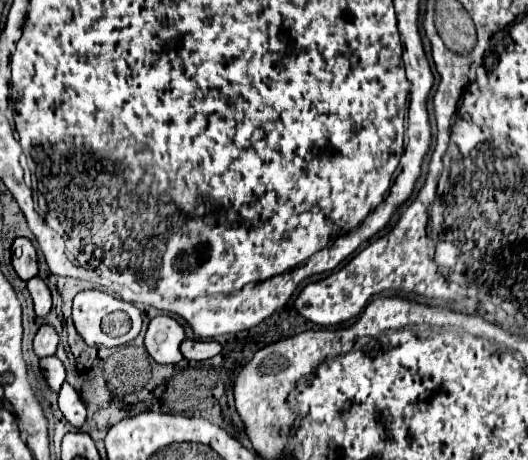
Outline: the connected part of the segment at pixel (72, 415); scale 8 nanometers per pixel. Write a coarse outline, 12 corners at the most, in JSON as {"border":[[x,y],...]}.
{"border":[[64,383],[58,407],[70,425],[84,425],[86,407],[80,395]]}

